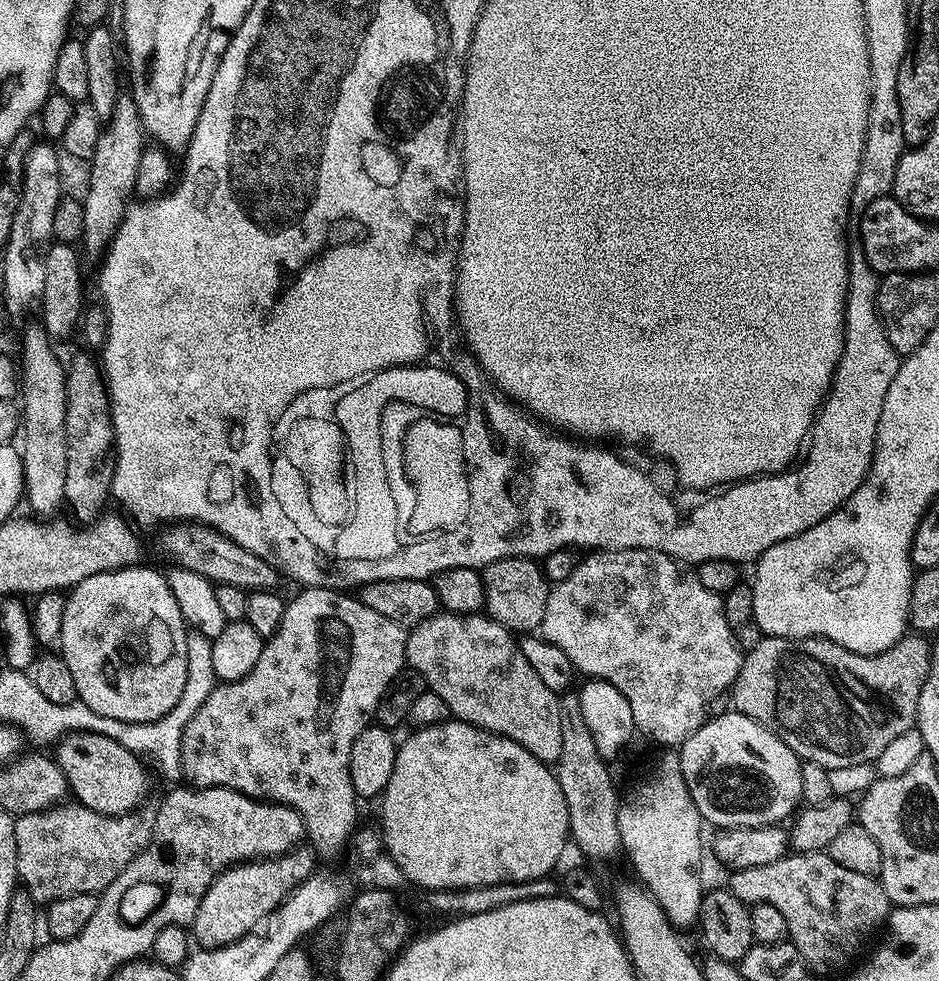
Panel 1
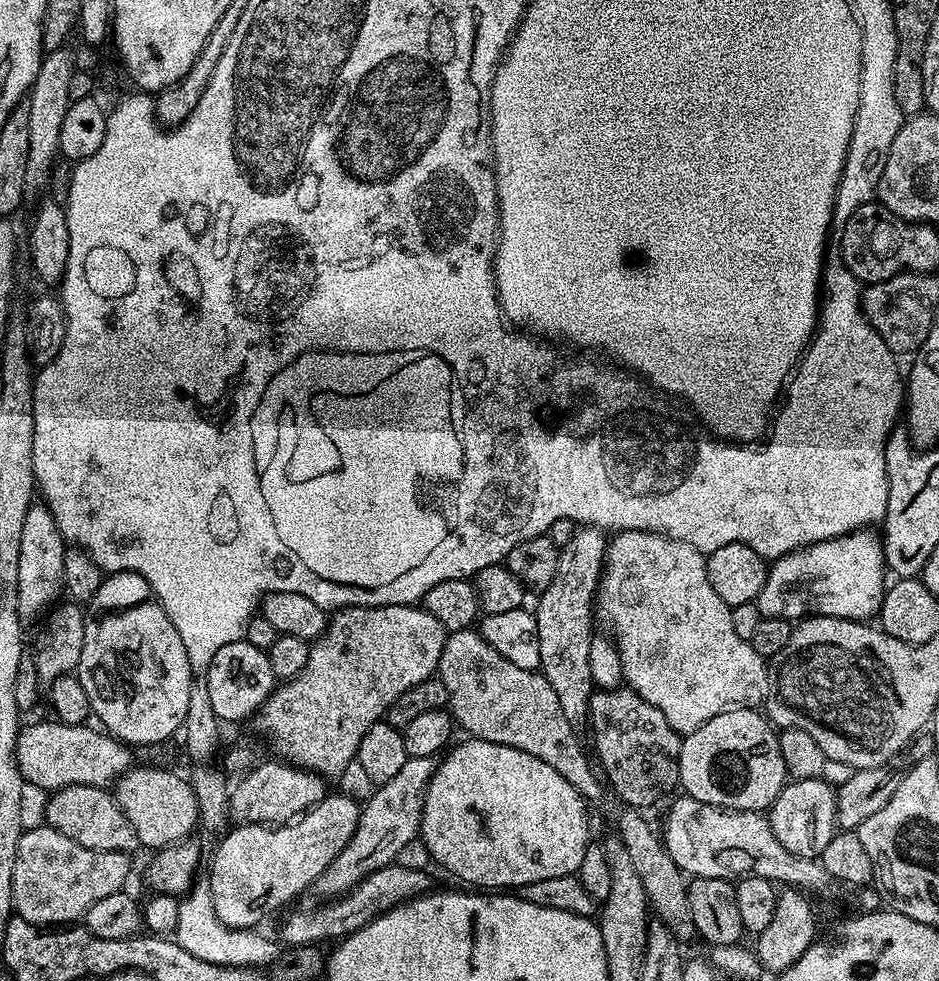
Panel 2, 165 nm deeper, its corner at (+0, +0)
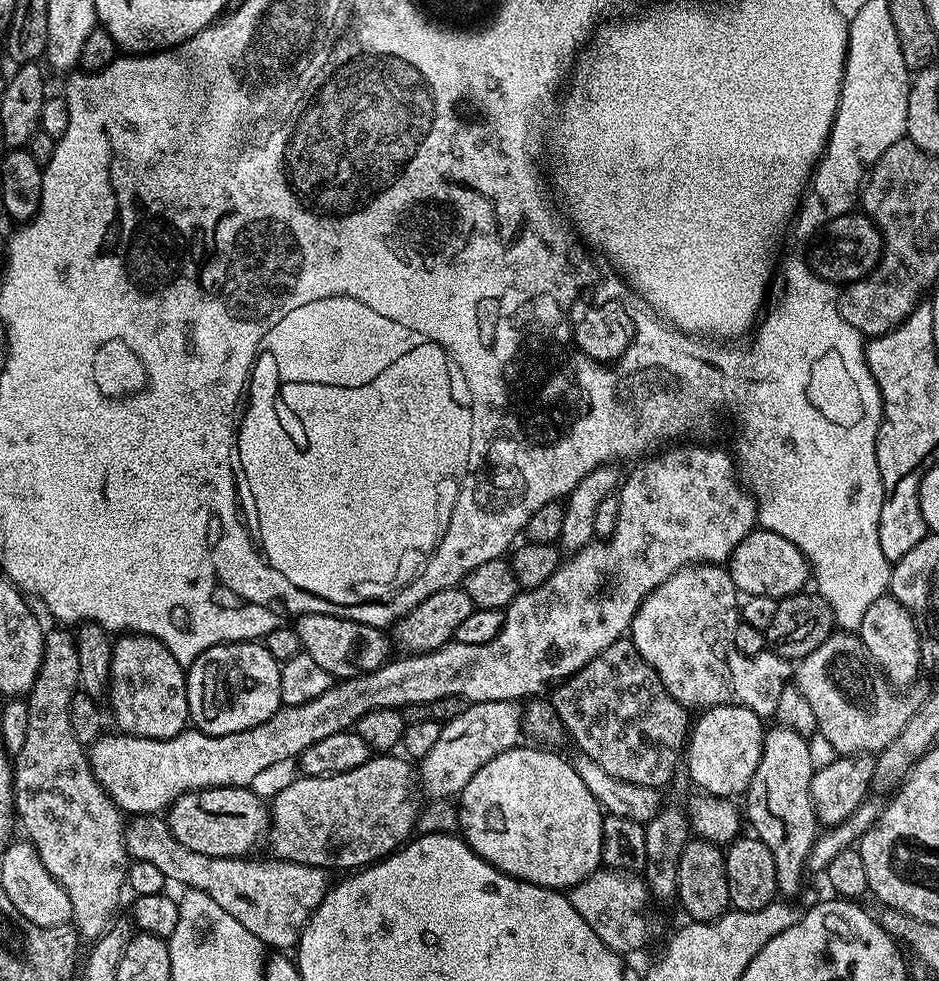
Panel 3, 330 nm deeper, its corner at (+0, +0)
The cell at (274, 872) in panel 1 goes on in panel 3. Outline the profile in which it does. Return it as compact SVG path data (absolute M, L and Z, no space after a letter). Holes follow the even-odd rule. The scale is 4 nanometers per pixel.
M376 754L371 760L362 762L362 766L335 772L333 776L297 775L297 780L290 781L270 800L270 827L266 844L272 847L271 855L278 860L309 864L311 868L359 870L396 851L413 835L418 815L417 773L407 759L397 756Z

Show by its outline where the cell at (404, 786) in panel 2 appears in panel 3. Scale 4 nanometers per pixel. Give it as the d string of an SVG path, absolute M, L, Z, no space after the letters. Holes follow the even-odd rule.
M487 700L481 704L469 703L458 718L441 727L438 742L418 764L418 784L425 797L446 800L459 797L460 791L498 754L517 747L522 737L522 708L519 703L507 700Z

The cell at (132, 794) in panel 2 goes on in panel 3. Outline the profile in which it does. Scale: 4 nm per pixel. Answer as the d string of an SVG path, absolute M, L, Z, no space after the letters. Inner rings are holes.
M251 787L247 788L203 788L200 792L182 794L167 809L166 819L174 838L182 842L182 846L190 846L190 850L198 850L198 854L207 856L235 856L244 858L256 843L263 841L270 826L270 808L260 801L260 796Z

